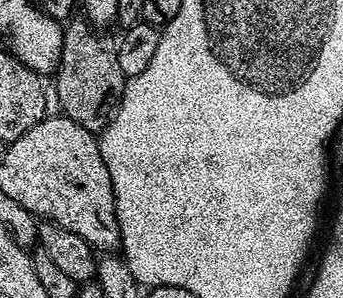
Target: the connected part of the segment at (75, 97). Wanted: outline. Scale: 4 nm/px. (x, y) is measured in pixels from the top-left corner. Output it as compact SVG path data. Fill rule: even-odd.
M86 20L66 22L63 31L63 54L59 57L59 68L53 74L55 80L55 97L59 100L62 116L73 119L90 133L102 134L116 112L119 99L123 95L125 78L121 63L117 63L117 45L114 40L102 37L98 28L92 27Z

